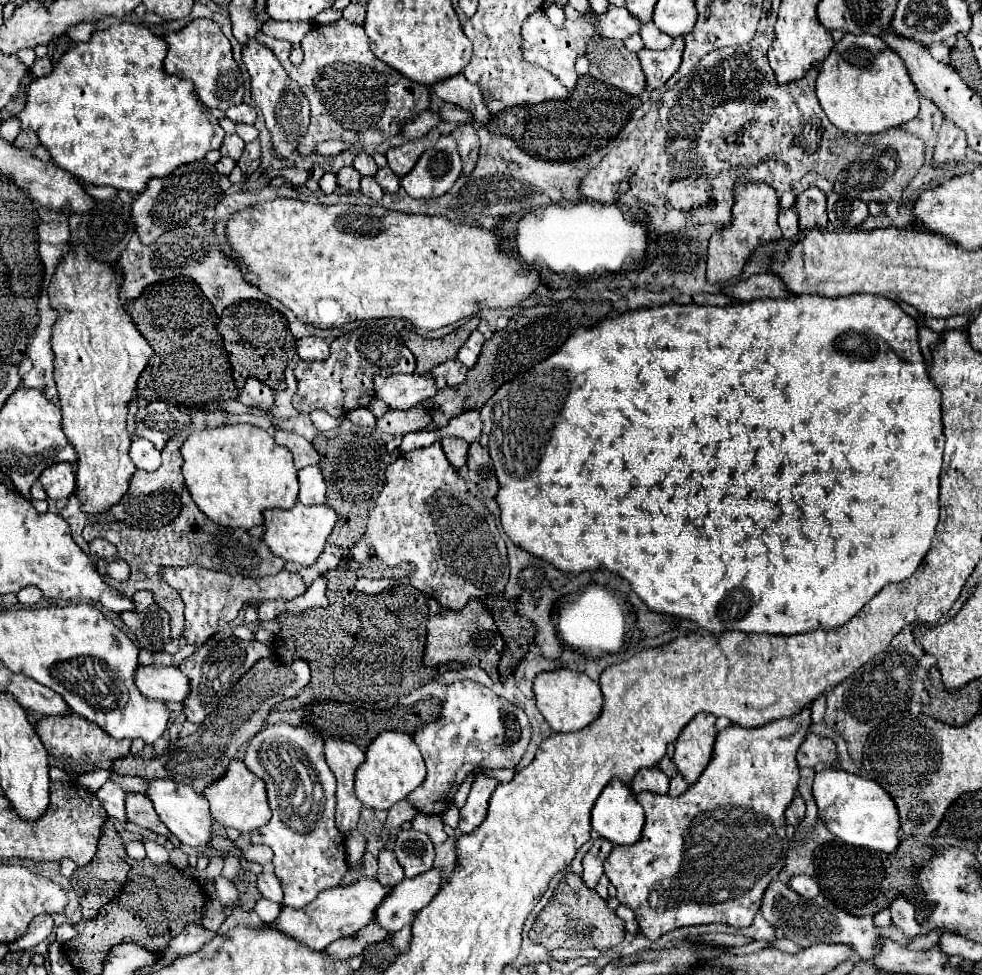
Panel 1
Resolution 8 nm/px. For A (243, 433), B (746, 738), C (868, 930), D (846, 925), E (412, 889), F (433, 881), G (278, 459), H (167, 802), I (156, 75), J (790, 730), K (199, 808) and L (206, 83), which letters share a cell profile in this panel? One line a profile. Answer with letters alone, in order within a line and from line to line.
A G
B J
C D
E F
H K
I
L

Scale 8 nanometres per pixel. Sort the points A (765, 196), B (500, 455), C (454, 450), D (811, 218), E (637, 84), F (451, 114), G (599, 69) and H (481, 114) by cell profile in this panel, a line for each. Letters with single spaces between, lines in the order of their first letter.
A
B
C
D
E G
F
H

